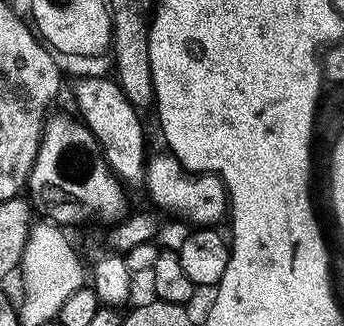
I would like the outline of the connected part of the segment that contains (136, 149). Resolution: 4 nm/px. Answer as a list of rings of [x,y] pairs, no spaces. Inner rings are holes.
[[[112,76],[85,77],[73,89],[73,101],[77,104],[76,116],[95,135],[101,155],[122,185],[138,187],[145,184],[147,152],[145,153],[145,129],[141,126],[142,114],[127,99],[127,95]]]

